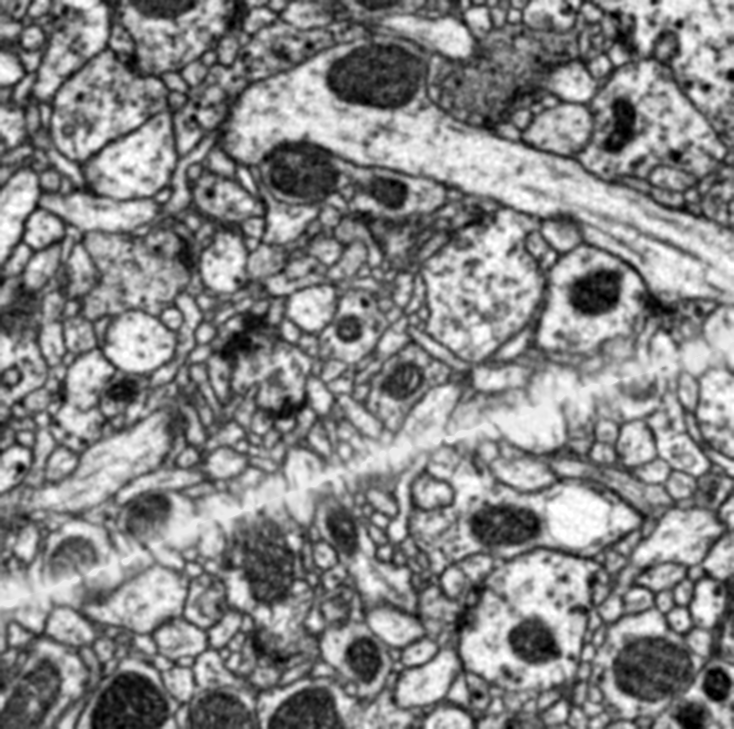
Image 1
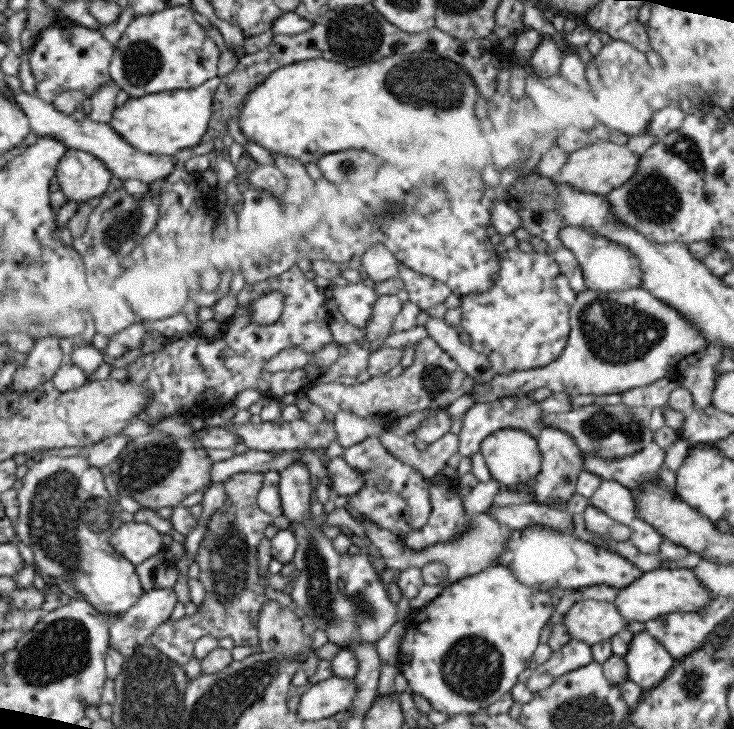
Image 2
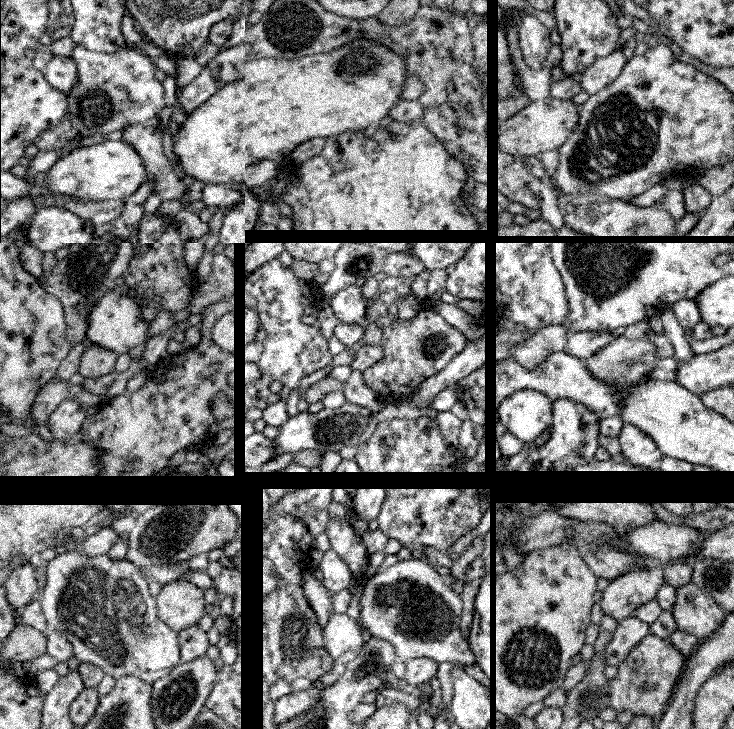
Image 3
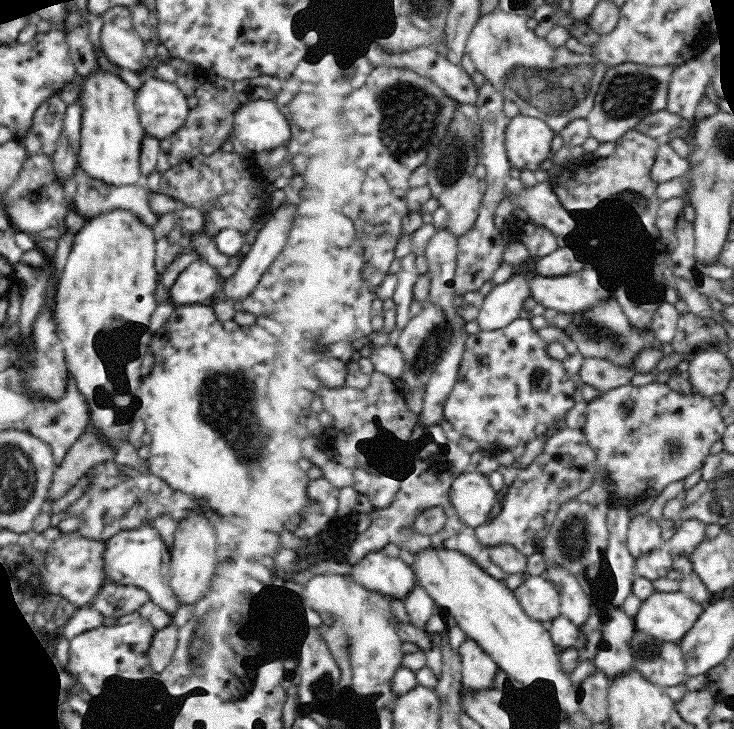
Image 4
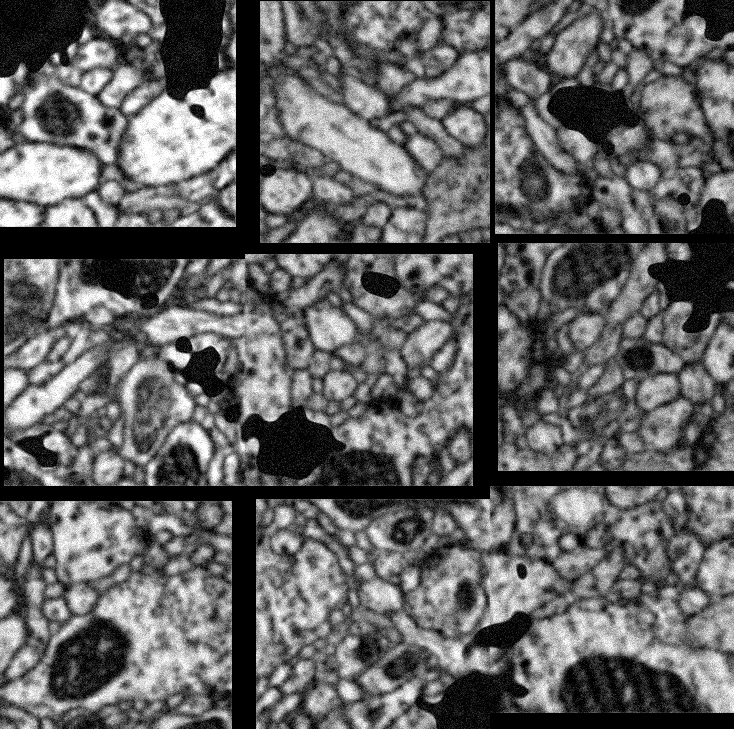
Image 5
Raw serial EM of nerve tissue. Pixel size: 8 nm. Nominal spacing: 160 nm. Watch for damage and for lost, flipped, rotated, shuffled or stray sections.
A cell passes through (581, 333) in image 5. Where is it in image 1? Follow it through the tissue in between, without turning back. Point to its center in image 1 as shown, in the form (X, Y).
(660, 577)

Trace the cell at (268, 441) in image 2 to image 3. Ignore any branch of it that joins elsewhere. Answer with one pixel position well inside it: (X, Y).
(329, 429)

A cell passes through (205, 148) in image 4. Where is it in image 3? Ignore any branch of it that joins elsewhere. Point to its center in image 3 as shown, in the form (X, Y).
(102, 251)

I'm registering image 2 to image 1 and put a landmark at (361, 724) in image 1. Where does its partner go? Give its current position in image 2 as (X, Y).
(284, 715)

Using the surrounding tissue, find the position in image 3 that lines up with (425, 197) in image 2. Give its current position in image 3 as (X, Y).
(382, 180)

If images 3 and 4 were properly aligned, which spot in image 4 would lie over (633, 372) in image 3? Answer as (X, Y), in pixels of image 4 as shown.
(459, 615)

